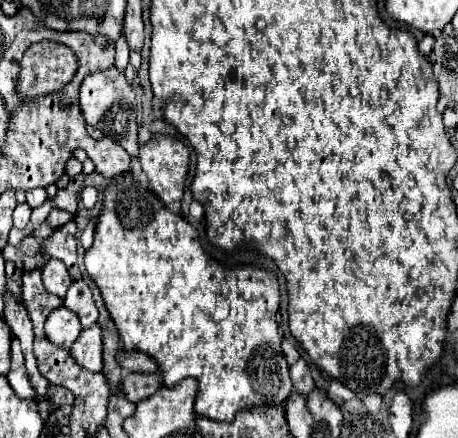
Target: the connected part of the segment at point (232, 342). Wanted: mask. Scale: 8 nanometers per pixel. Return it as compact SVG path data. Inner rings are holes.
M130 172L116 176L116 182L110 184L104 192L104 208L102 208L102 214L100 214L98 224L96 224L94 244L90 250L86 250L84 266L86 266L88 276L100 288L104 306L118 328L124 350L138 350L138 352L144 352L146 356L150 356L152 360L156 360L156 364L160 368L162 384L166 388L174 388L176 382L180 382L182 378L188 378L188 376L198 380L198 394L196 394L196 404L194 404L196 416L206 416L206 418L216 420L216 422L232 422L240 410L254 408L258 404L258 400L264 400L266 406L280 406L288 400L288 396L292 392L292 380L288 376L288 364L286 364L286 358L284 358L282 348L280 348L282 340L280 340L278 324L276 324L276 312L280 306L280 292L278 292L276 276L270 274L268 270L258 270L258 268L250 268L250 266L224 268L218 262L214 262L210 256L204 254L194 226L188 224L180 214L170 212L148 188L138 184Z

